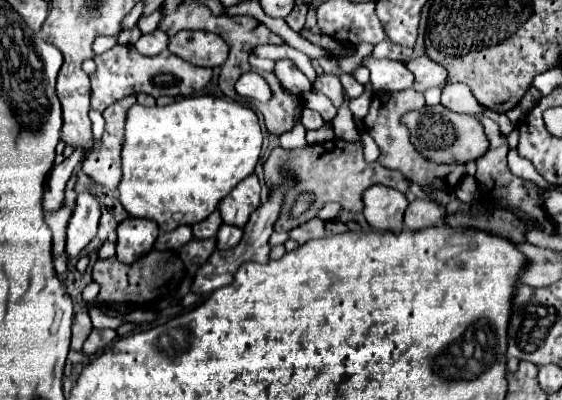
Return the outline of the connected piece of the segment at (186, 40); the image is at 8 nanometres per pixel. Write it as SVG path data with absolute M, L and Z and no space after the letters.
M179 31L169 39L169 51L197 67L221 67L229 55L227 43L207 31Z

